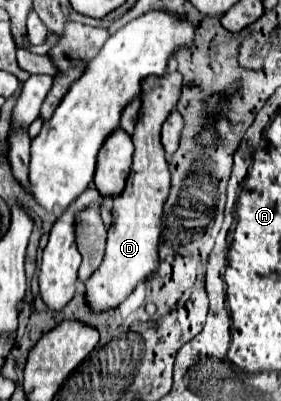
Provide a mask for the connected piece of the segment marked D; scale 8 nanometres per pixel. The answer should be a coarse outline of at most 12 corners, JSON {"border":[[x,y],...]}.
{"border":[[181,74],[147,78],[133,166],[113,200],[105,258],[85,282],[93,312],[157,272],[171,174],[161,126]]}

